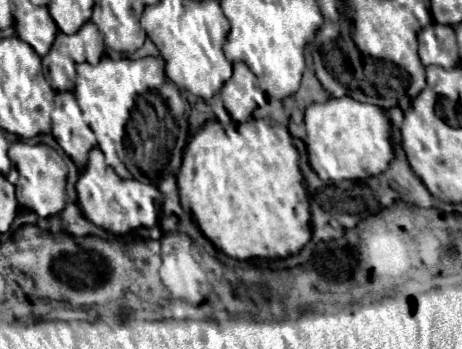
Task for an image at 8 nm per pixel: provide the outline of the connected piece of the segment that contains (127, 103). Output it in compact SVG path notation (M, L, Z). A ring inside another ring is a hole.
M104 51L102 56L104 58L101 57L102 60L96 66L92 66L88 62L76 66L78 80L76 80L74 96L78 100L78 106L84 114L84 118L88 120L88 126L96 134L98 146L104 152L108 164L116 170L116 174L120 178L132 178L132 174L126 170L126 166L120 162L120 158L114 150L114 138L124 136L124 126L128 122L128 116L130 116L130 110L134 106L136 96L144 94L146 90L156 90L158 84L166 82L166 74L164 74L166 64L160 56L146 56L146 58L140 58L140 60L130 60L123 54L121 58L110 57L109 52Z

